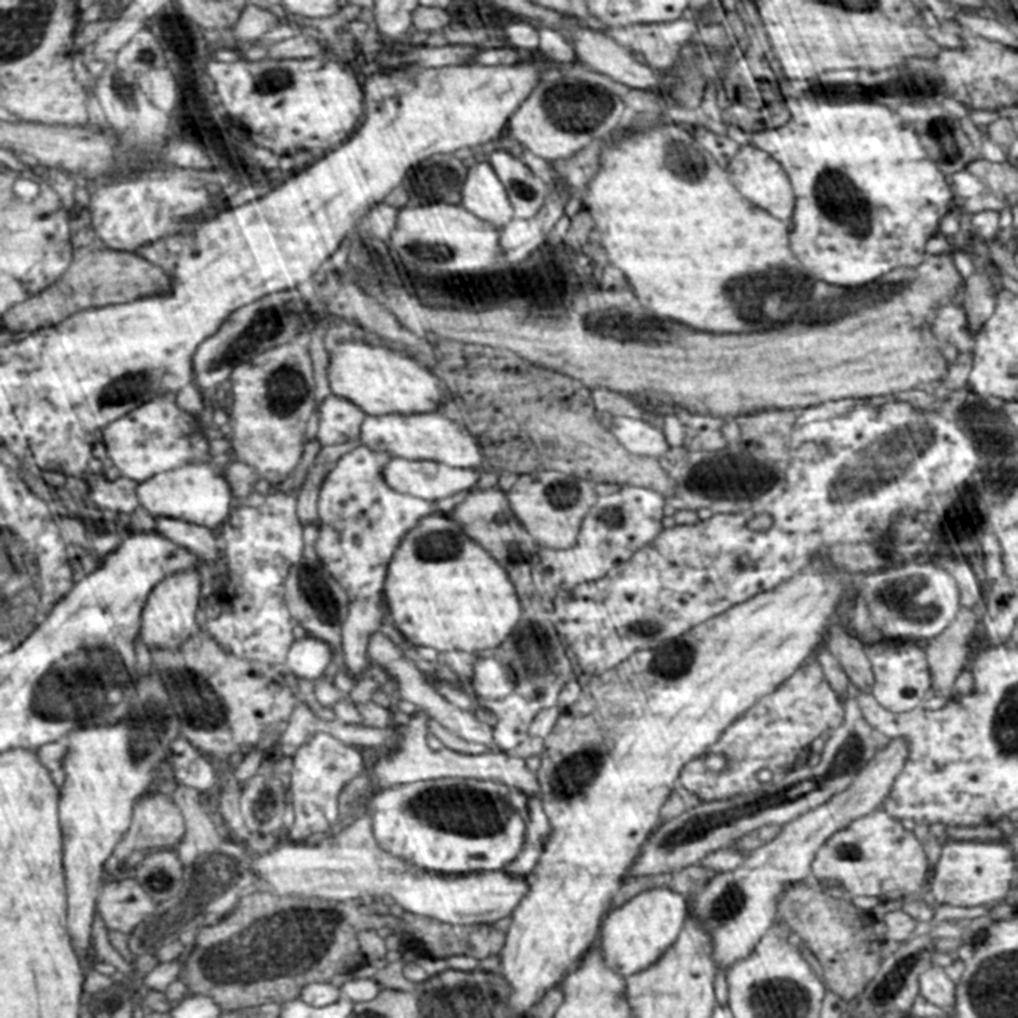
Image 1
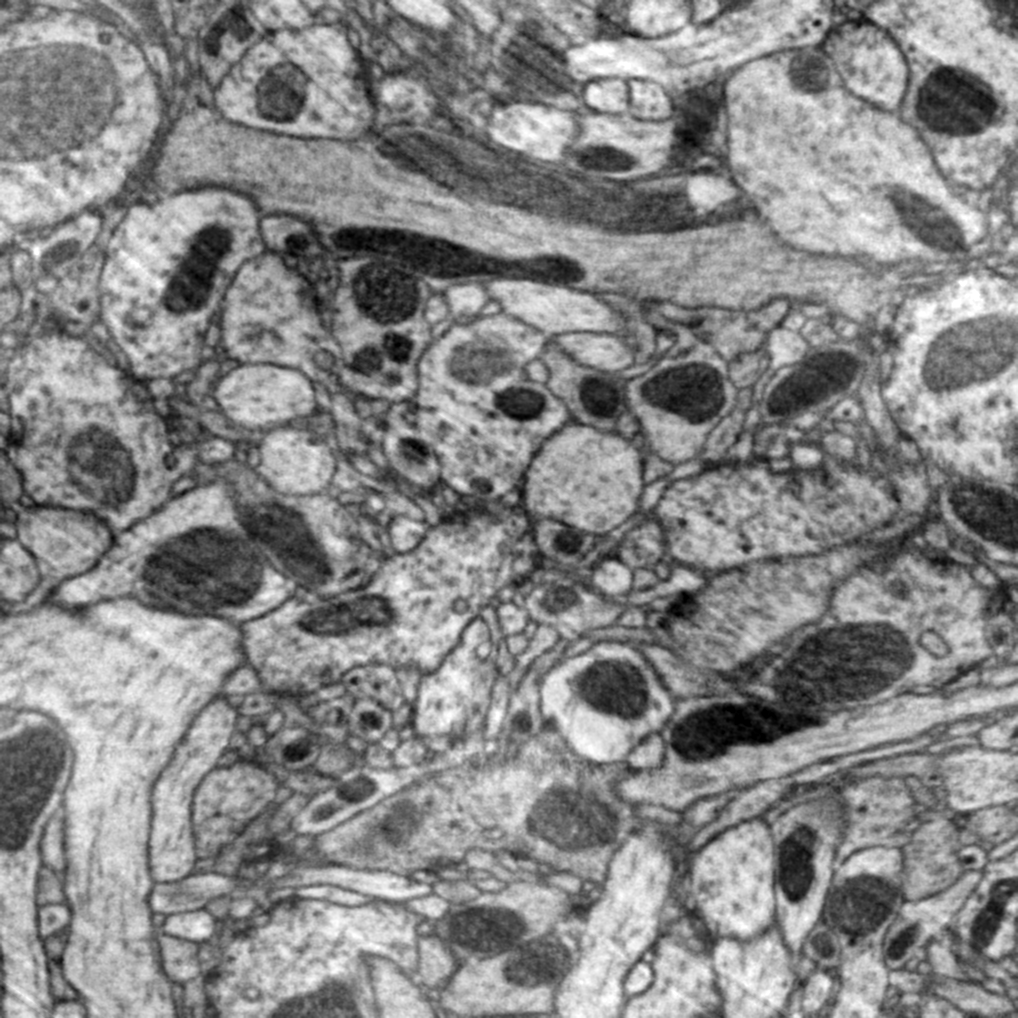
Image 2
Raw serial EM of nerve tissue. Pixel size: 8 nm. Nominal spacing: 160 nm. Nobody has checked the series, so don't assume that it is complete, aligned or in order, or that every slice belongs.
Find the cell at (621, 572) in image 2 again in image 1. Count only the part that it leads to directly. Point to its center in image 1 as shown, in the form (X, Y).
(491, 680)

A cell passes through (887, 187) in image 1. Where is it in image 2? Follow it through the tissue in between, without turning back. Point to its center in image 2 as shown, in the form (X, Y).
(973, 89)

